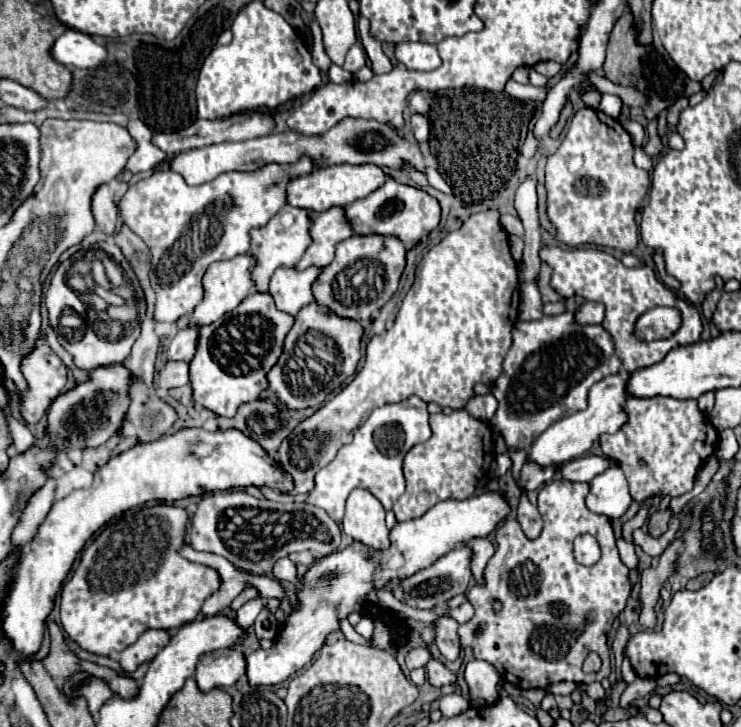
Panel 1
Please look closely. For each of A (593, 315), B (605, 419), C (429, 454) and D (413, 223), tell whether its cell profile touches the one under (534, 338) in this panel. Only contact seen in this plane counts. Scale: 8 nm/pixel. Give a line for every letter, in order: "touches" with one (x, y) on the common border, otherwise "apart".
A: touches (579, 323)
B: touches (576, 410)
C: touches (491, 427)
D: apart

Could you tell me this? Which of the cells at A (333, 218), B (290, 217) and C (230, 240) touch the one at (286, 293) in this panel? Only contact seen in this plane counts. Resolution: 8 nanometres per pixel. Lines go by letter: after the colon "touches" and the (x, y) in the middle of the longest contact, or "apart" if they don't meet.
A: touches (307, 267)
B: touches (273, 273)
C: apart

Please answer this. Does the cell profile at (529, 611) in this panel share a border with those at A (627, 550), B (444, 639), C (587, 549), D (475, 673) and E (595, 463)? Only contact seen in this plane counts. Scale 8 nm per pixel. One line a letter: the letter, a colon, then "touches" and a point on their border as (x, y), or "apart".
A: touches (620, 556)
B: touches (458, 635)
C: touches (599, 548)
D: touches (490, 663)
E: touches (575, 481)

